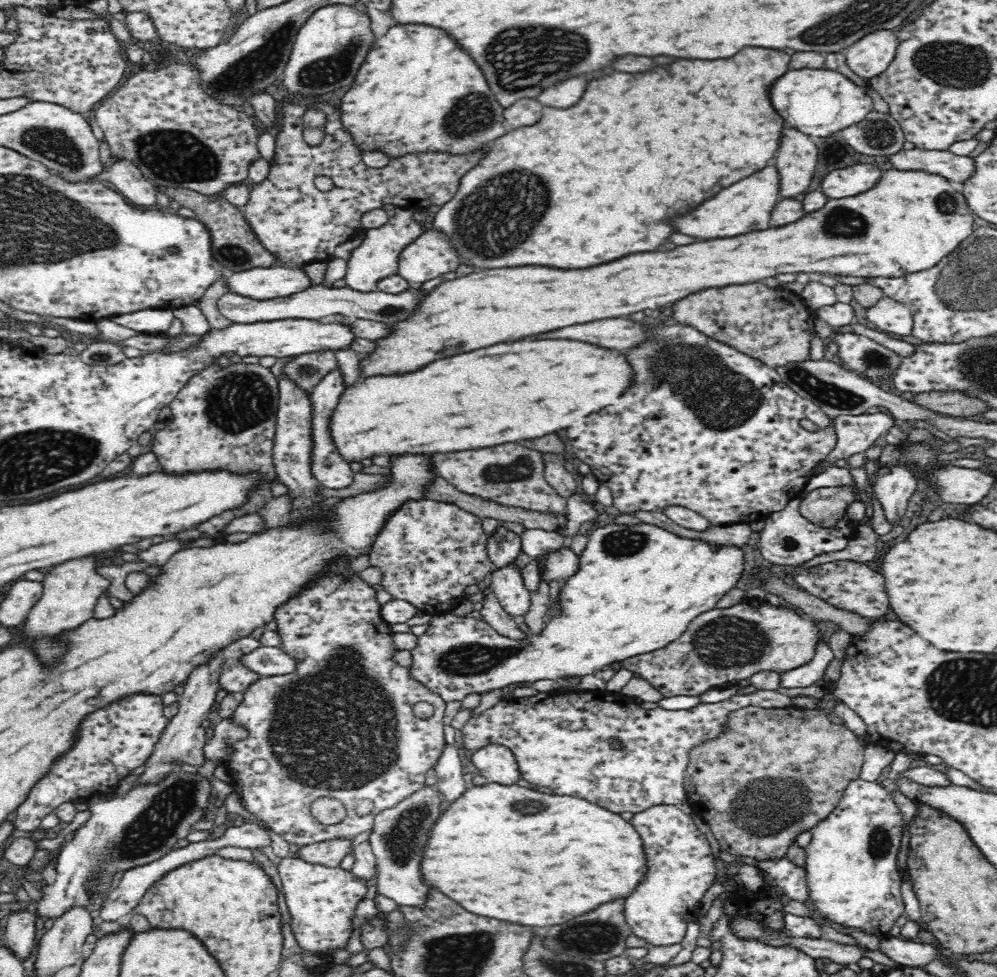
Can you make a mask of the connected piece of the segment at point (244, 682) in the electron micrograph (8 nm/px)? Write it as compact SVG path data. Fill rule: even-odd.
M248 636L242 638L232 646L224 648L219 658L223 659L222 668L220 668L220 676L218 676L218 683L220 689L226 692L241 692L245 693L252 684L260 682L262 676L253 670L248 670L247 666L240 660L244 660L244 656L248 656L250 652L254 652L256 648L262 646L259 640Z

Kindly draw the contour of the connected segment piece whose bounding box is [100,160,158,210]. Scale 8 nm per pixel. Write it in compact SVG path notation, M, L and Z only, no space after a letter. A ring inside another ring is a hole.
M126 160L115 161L110 170L102 173L100 178L104 182L114 184L114 188L132 207L145 206L150 210L156 204L158 187L146 180L142 172Z

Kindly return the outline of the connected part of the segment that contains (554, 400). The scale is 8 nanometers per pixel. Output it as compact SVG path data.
M522 340L522 342L512 342L512 344L494 344L490 348L482 348L476 352L466 352L460 356L450 356L446 360L438 360L434 364L428 364L428 368L420 368L420 372L412 372L406 376L371 376L369 379L360 380L355 385L347 388L335 408L332 416L332 436L334 442L338 444L338 450L346 460L356 462L364 458L372 458L374 454L434 454L434 452L456 452L456 450L470 450L470 448L488 448L494 444L504 444L504 442L518 442L518 440L530 440L530 438L540 438L556 430L568 428L572 422L598 412L615 404L614 400L621 398L632 386L634 372L630 364L626 362L626 356L620 352L612 352L588 342L580 340Z

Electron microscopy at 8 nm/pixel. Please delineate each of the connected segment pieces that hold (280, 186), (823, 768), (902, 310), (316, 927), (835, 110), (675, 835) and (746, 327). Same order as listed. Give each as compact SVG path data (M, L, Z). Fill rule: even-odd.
M284 98L282 104L282 124L280 124L280 129L275 131L276 166L270 168L265 181L251 184L250 200L242 209L243 216L252 227L252 231L262 246L271 255L274 255L276 264L305 266L314 261L328 262L332 260L339 244L357 237L364 230L361 217L370 210L382 209L386 204L398 206L400 200L404 200L410 208L412 208L412 204L416 204L416 210L428 209L430 204L438 204L442 207L454 198L462 176L477 166L488 152L472 152L466 156L410 154L404 158L391 160L384 168L370 168L362 161L363 152L357 148L352 135L342 126L339 110L330 103L314 104L326 114L326 123L319 127L324 131L324 140L318 146L306 144L302 135L304 128L308 127L302 121L302 112L307 109L307 106L289 102L288 98ZM316 176L326 176L332 179L334 187L329 191L320 191L314 185Z
M826 693L818 702L816 709L803 709L794 704L784 708L742 707L732 711L722 726L718 736L702 740L700 744L691 748L689 761L686 764L685 791L687 800L694 812L712 812L720 816L720 810L728 814L730 804L738 796L742 788L750 782L767 778L793 778L800 781L810 791L812 808L810 814L798 822L798 826L790 826L774 836L764 836L764 844L736 844L736 846L721 846L732 856L748 856L756 861L781 859L787 855L787 850L796 842L797 836L812 831L818 823L822 822L839 805L843 791L850 781L860 779L860 773L865 761L865 747L858 742L857 736L848 727L834 723L830 715L841 700L832 693Z
M883 296L874 306L867 308L865 313L867 319L880 331L900 336L908 336L912 332L914 319L911 310L893 298Z
M284 857L277 868L292 917L292 934L302 952L326 956L328 951L344 950L352 938L353 916L358 903L366 900L366 884L339 866L332 868L310 864L298 857Z
M788 70L770 88L770 102L774 110L788 122L788 126L811 136L826 137L844 130L866 118L874 110L872 98L860 85L834 70Z
M679 805L650 807L635 814L630 822L642 836L648 858L648 876L624 902L626 925L630 934L644 938L652 947L680 944L686 936L688 924L700 914L700 898L714 880L716 861L710 843Z
M764 282L708 288L692 296L684 296L673 304L672 318L711 339L761 360L773 369L790 362L810 360L810 340L814 335L813 311L800 300L798 304L792 304L792 298L796 298L792 291L782 294L784 302L788 300L788 308L780 308L778 292L784 292L782 284L776 288L768 288Z

